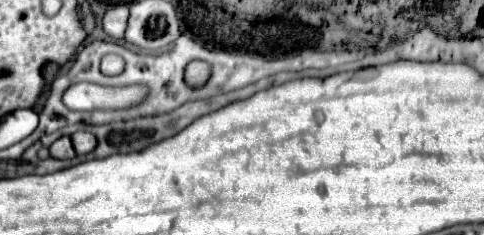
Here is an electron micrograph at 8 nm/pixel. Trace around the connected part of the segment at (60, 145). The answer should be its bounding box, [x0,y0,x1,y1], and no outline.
[49,136,75,160]

